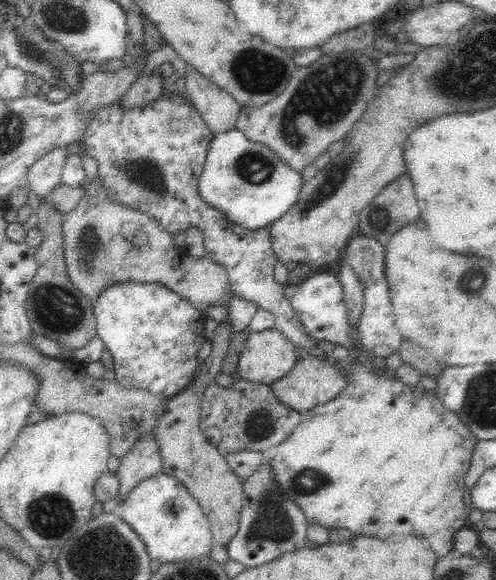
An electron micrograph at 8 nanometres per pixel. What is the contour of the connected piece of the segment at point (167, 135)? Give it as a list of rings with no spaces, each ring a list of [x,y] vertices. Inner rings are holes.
[[[175,92],[170,98],[159,96],[152,103],[127,110],[121,109],[117,100],[102,108],[88,122],[79,142],[83,152],[98,162],[98,176],[113,201],[153,216],[171,235],[185,233],[190,225],[203,231],[206,254],[215,263],[225,266],[235,294],[255,303],[257,308],[271,312],[276,319],[274,329],[283,333],[300,355],[315,355],[321,361],[343,369],[345,376],[350,378],[352,363],[349,359],[339,360],[318,347],[318,340],[305,333],[290,301],[285,298],[285,286],[276,281],[277,260],[271,249],[270,226],[251,231],[230,224],[221,212],[209,207],[199,197],[197,180],[205,164],[209,140],[213,140],[214,134],[193,105],[191,101],[184,102]]]

